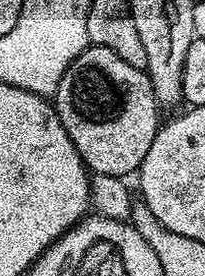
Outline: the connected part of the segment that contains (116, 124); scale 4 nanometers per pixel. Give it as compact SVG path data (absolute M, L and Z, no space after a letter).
M91 44L73 60L70 68L66 68L62 80L56 86L54 105L56 114L62 120L62 128L66 128L70 140L74 140L78 156L92 174L122 179L127 179L128 174L135 175L142 160L146 160L146 152L150 152L150 144L154 144L156 131L162 125L162 110L156 104L148 71L126 64L126 60L122 60L122 56L117 56L115 52L110 52L110 48Z

